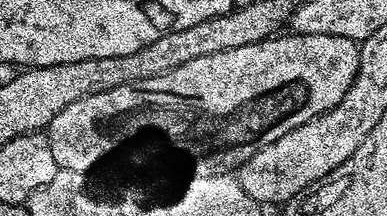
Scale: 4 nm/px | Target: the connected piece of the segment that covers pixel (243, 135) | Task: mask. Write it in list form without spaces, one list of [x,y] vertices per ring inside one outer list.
[[[280,33],[271,39],[263,39],[250,45],[238,45],[222,53],[210,53],[210,57],[194,57],[194,61],[186,61],[186,65],[178,65],[178,69],[170,69],[158,77],[150,77],[150,81],[123,83],[118,85],[118,89],[106,89],[106,93],[90,93],[90,97],[82,97],[66,105],[66,109],[62,109],[62,113],[58,113],[58,117],[54,117],[54,121],[46,129],[50,141],[50,153],[54,153],[57,168],[61,171],[92,173],[95,172],[94,169],[99,163],[106,162],[111,155],[121,155],[124,159],[133,159],[134,162],[141,163],[144,166],[141,168],[161,167],[164,171],[173,171],[176,175],[184,175],[183,177],[214,177],[235,172],[246,160],[254,157],[258,149],[270,145],[270,141],[278,141],[278,137],[286,137],[290,129],[298,129],[298,125],[306,125],[306,121],[334,109],[334,105],[338,105],[338,101],[346,97],[358,73],[360,43],[357,40],[329,35],[284,34]]]

